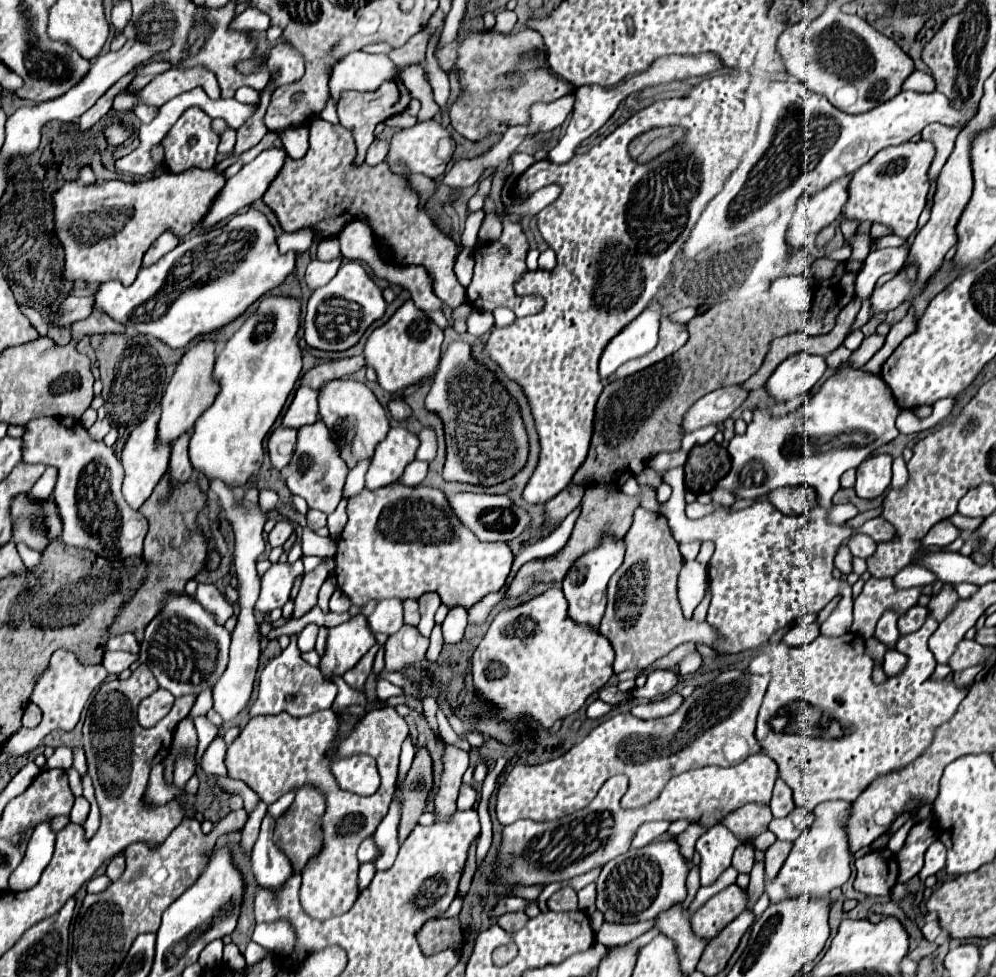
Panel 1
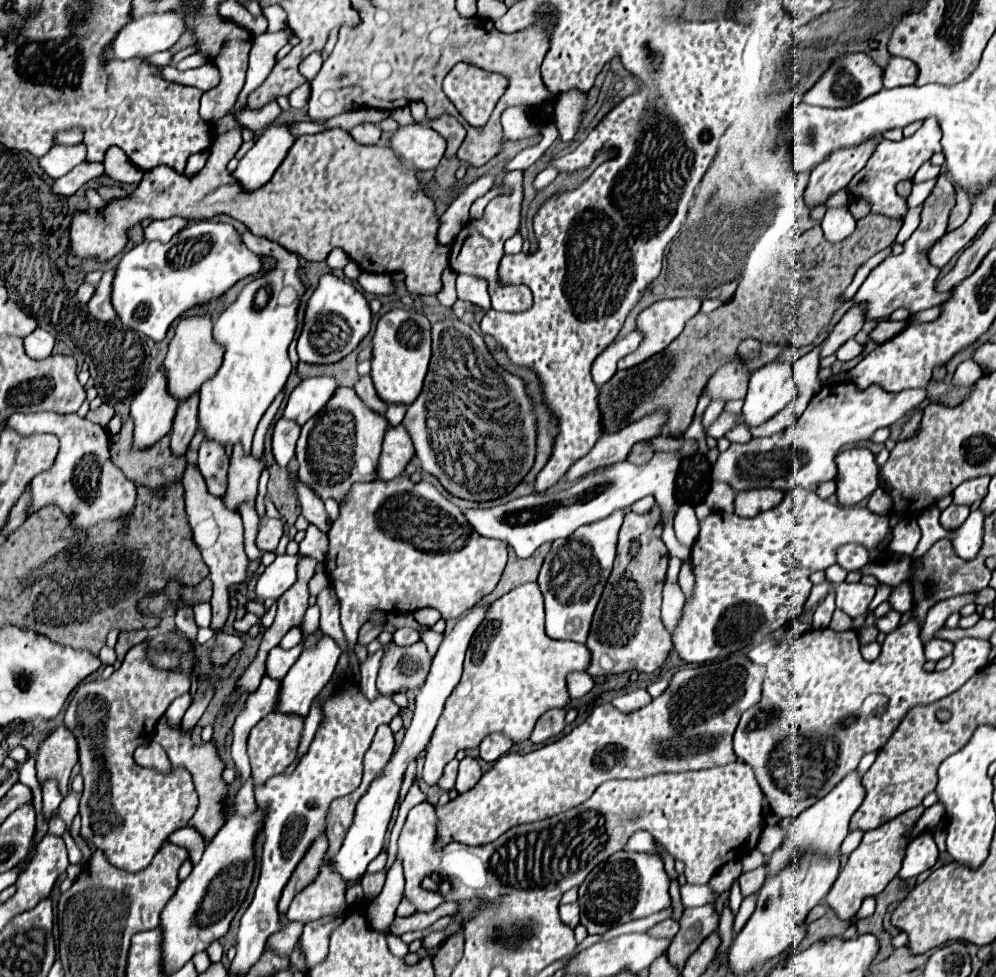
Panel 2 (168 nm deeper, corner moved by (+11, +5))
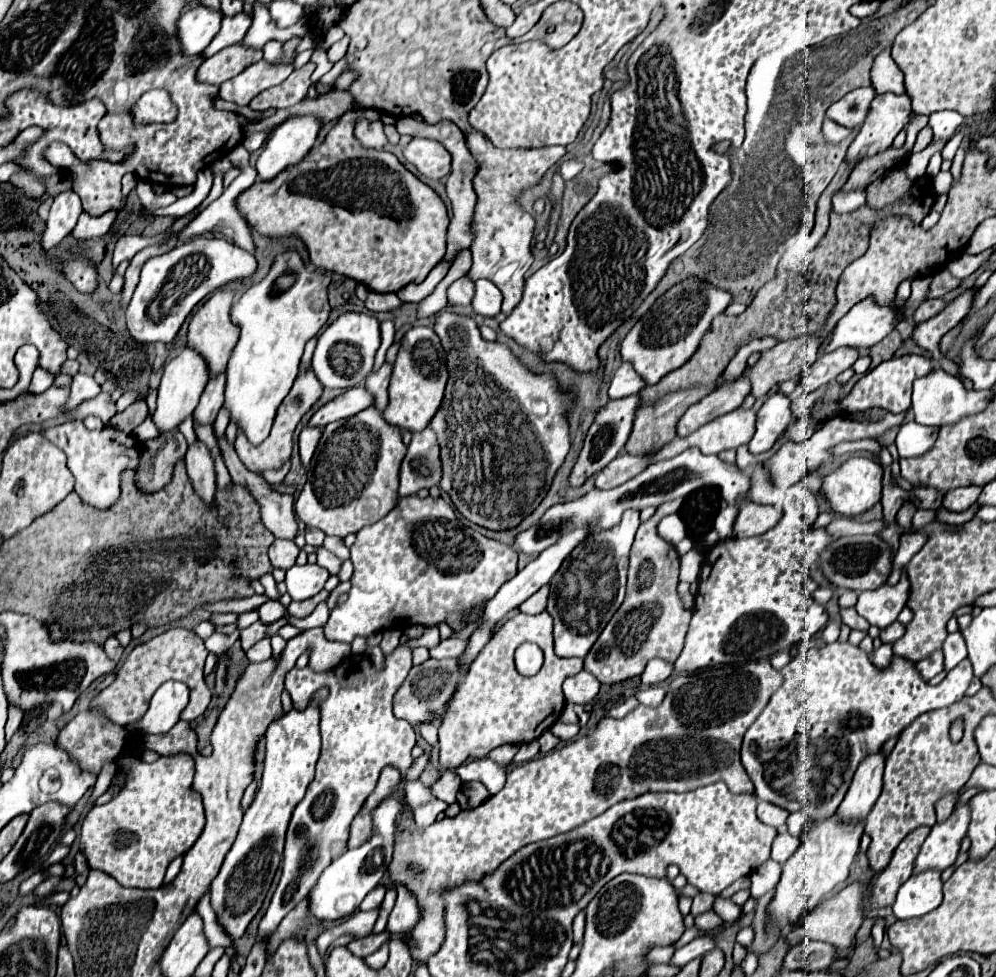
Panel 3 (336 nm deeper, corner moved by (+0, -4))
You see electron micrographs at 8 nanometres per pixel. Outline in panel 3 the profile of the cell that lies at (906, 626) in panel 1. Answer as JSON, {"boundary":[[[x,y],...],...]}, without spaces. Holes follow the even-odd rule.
{"boundary":[[[895,621],[895,623],[891,623],[889,627],[885,627],[881,631],[881,641],[883,643],[895,643],[899,637],[903,637],[903,633],[905,633],[905,625]]]}

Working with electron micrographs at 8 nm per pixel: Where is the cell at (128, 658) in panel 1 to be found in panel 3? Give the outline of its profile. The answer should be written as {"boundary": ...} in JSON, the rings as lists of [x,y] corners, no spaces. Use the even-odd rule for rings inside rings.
{"boundary":[[[111,637],[111,639],[107,641],[107,645],[103,645],[103,649],[105,649],[105,653],[107,653],[115,663],[119,663],[119,659],[121,659],[121,655],[123,655],[123,647],[119,645],[119,641],[117,641],[115,637]]]}

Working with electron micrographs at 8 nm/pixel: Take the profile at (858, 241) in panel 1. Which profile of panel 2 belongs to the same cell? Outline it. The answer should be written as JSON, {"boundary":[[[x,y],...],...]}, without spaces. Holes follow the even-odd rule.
{"boundary":[[[840,206],[840,208],[828,208],[820,226],[824,230],[826,240],[840,242],[852,234],[852,230],[856,228],[856,220],[848,212],[848,206]]]}

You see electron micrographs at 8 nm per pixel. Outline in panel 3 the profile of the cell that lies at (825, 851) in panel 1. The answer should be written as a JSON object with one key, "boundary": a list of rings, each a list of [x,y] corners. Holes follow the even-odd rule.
{"boundary":[[[881,751],[875,755],[869,755],[863,761],[863,765],[859,765],[859,771],[855,773],[853,783],[835,813],[843,823],[863,821],[869,815],[871,807],[881,795],[883,767],[885,767],[885,757],[881,755]]]}

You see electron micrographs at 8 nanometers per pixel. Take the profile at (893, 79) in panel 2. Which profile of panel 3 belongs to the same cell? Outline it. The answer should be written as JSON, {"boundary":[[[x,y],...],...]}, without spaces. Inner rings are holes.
{"boundary":[[[883,51],[877,55],[871,69],[871,81],[877,93],[905,93],[905,75],[893,61],[891,51]]]}

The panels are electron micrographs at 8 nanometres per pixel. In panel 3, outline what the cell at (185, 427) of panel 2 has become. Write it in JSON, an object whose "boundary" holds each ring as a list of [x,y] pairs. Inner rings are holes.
{"boundary":[[[217,375],[207,383],[201,401],[193,413],[195,425],[213,425],[221,405],[223,405],[223,375]]]}

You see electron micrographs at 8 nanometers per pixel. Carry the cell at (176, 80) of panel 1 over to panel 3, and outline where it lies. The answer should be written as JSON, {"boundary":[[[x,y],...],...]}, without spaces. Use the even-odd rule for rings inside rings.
{"boundary":[[[231,45],[205,59],[197,69],[197,81],[219,87],[223,81],[235,77],[247,65],[261,61],[263,53],[257,49],[247,49],[243,45]]]}

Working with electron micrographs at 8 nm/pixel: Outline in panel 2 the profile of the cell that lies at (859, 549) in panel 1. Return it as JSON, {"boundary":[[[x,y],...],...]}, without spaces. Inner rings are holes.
{"boundary":[[[860,544],[840,546],[840,550],[836,550],[836,564],[842,566],[846,572],[860,570],[868,564],[868,550]]]}

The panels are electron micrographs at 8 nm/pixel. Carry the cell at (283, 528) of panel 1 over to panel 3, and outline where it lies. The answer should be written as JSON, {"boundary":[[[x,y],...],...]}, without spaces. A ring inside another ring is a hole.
{"boundary":[[[275,539],[269,547],[269,559],[273,567],[289,569],[299,555],[299,547],[291,539]]]}

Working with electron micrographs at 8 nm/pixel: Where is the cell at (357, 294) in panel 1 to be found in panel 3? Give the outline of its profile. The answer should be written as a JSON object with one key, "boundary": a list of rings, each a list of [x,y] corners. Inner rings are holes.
{"boundary":[[[343,311],[317,339],[313,355],[313,371],[323,387],[341,387],[341,389],[355,387],[371,373],[379,345],[381,345],[381,329],[379,321],[373,315]]]}

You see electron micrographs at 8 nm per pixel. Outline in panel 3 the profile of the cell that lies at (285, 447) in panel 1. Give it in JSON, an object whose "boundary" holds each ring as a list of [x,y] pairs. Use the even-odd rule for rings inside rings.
{"boundary":[[[303,427],[299,433],[299,457],[305,467],[309,465],[311,457],[313,457],[319,435],[321,435],[321,429],[315,429],[315,427]]]}

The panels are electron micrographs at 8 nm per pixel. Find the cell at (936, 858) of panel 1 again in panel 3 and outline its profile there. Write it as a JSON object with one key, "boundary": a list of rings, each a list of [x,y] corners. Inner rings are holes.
{"boundary":[[[963,805],[945,823],[933,825],[929,837],[925,839],[917,855],[915,873],[923,873],[929,869],[945,871],[955,863],[961,837],[967,831],[967,815],[969,815],[967,805]]]}

